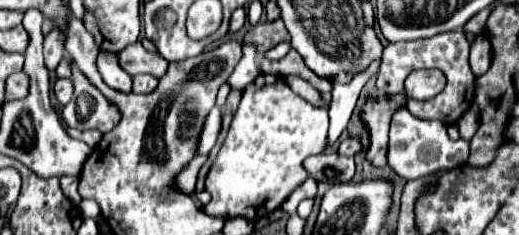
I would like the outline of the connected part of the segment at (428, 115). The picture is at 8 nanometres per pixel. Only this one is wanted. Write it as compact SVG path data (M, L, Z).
M451 31L443 35L433 35L431 39L415 39L415 41L405 41L405 43L393 43L387 45L383 51L383 61L377 77L377 89L379 93L387 95L401 95L403 93L403 81L411 71L417 69L441 69L447 77L447 87L433 99L429 101L415 101L407 99L407 109L411 115L419 119L437 119L437 121L447 121L449 125L455 123L473 103L473 91L475 91L475 75L469 69L469 43L463 35L463 31Z

